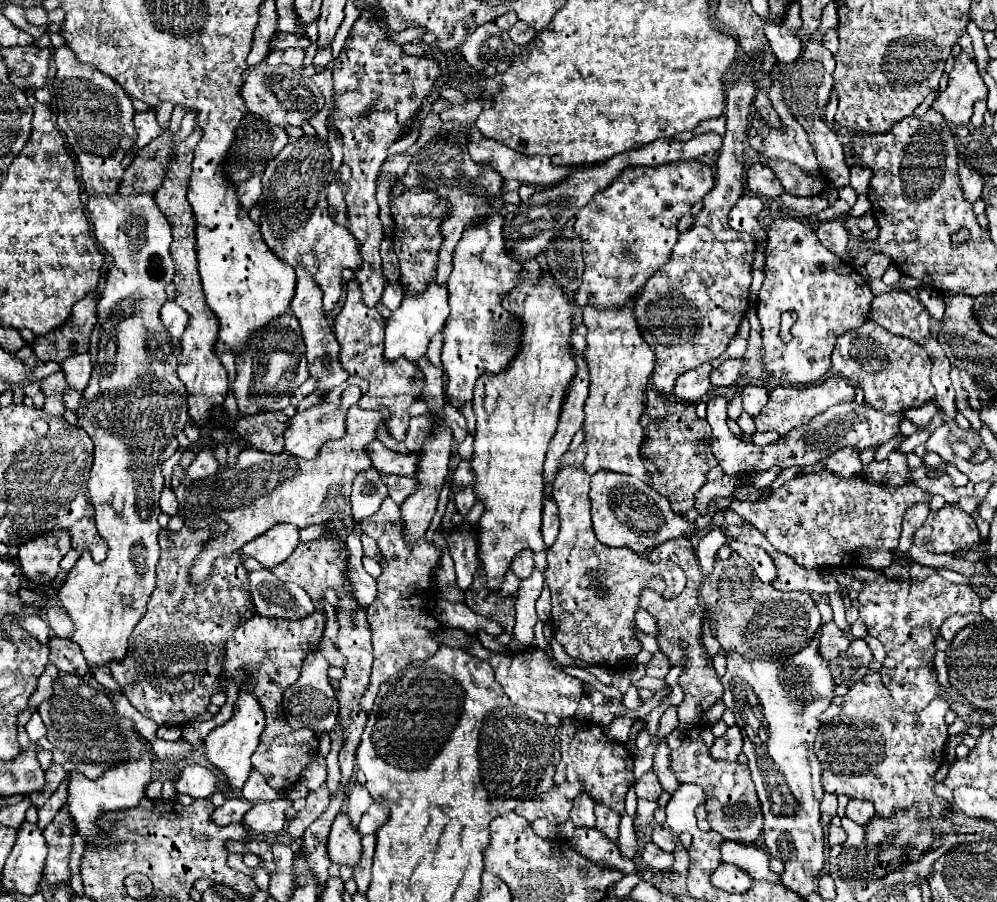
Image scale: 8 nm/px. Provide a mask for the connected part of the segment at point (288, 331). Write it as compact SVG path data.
M288 310L272 324L256 330L248 344L236 354L236 380L232 392L238 402L240 416L260 412L282 412L298 386L308 380L308 366L304 360L304 340L298 318Z

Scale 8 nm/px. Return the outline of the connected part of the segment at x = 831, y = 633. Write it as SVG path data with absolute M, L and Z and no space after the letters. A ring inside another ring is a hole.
M828 622L828 624L824 624L820 628L820 644L818 644L818 648L820 648L822 658L832 662L836 656L844 654L848 650L848 646L850 646L850 642L846 640L844 632L834 622Z

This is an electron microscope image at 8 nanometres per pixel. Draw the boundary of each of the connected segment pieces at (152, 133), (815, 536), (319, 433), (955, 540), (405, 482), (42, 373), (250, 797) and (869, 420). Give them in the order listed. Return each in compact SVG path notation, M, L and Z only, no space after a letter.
M150 110L150 112L144 112L144 114L136 114L134 116L134 124L136 124L136 132L138 132L138 140L134 142L132 150L130 152L138 152L142 150L144 146L148 146L152 140L156 140L156 136L160 136L162 128L158 126L156 122L156 112Z
M822 470L818 474L804 474L788 480L766 500L734 500L730 508L758 528L776 550L794 558L802 568L820 570L852 564L860 546L894 550L900 540L906 508L922 500L930 500L930 494L916 484L890 488L884 484L868 484L860 476L844 480Z
M350 386L348 390L344 390L340 404L320 404L320 406L312 406L306 408L302 412L296 412L290 422L288 422L288 432L284 432L284 452L292 454L292 456L300 456L300 458L316 458L322 444L328 440L336 440L340 436L344 436L346 430L346 412L352 404L356 404L360 400L360 388L358 386Z
M944 504L942 510L930 512L924 526L914 532L914 544L928 544L936 554L960 552L980 544L976 522L958 504Z
M382 474L382 480L388 486L390 498L396 504L402 504L406 500L406 496L410 492L414 492L414 488L416 488L416 480L414 478L406 478L406 476L388 476L388 474Z
M42 362L42 364L38 364L38 366L34 368L32 376L36 376L38 380L42 380L42 378L46 378L46 376L50 376L52 372L58 372L58 370L60 370L60 364L58 364L58 362Z
M252 770L250 776L248 776L248 782L244 784L242 788L242 798L246 798L248 802L262 802L262 800L276 800L276 798L285 797L283 790L276 792L274 788L270 788L266 784L266 780L256 772Z
M714 396L708 402L706 420L712 426L710 448L714 458L722 466L722 470L728 476L748 476L748 474L770 470L770 468L780 468L780 470L786 470L792 466L806 468L826 456L832 456L832 452L840 448L848 448L848 446L856 448L856 452L862 452L866 448L878 448L900 434L900 422L904 420L904 416L902 414L890 416L884 412L876 412L868 404L856 404L856 402L836 404L828 408L826 412L822 412L820 416L816 416L810 424L790 430L788 434L780 436L778 442L772 442L768 446L748 446L740 438L732 436L732 432L726 426L726 400L720 396Z

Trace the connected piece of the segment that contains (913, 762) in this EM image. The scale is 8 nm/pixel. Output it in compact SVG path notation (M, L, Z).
M868 672L858 684L850 686L842 702L842 714L820 724L820 732L814 740L814 754L822 764L824 790L832 794L846 794L848 798L872 800L882 816L890 816L894 808L910 808L920 800L926 800L932 806L934 816L942 816L948 804L934 796L932 790L936 784L932 782L932 776L944 760L944 748L948 742L944 716L950 706L945 699L936 697L925 710L912 714L900 710L896 702L886 702L886 698L888 690L882 684L880 672Z

